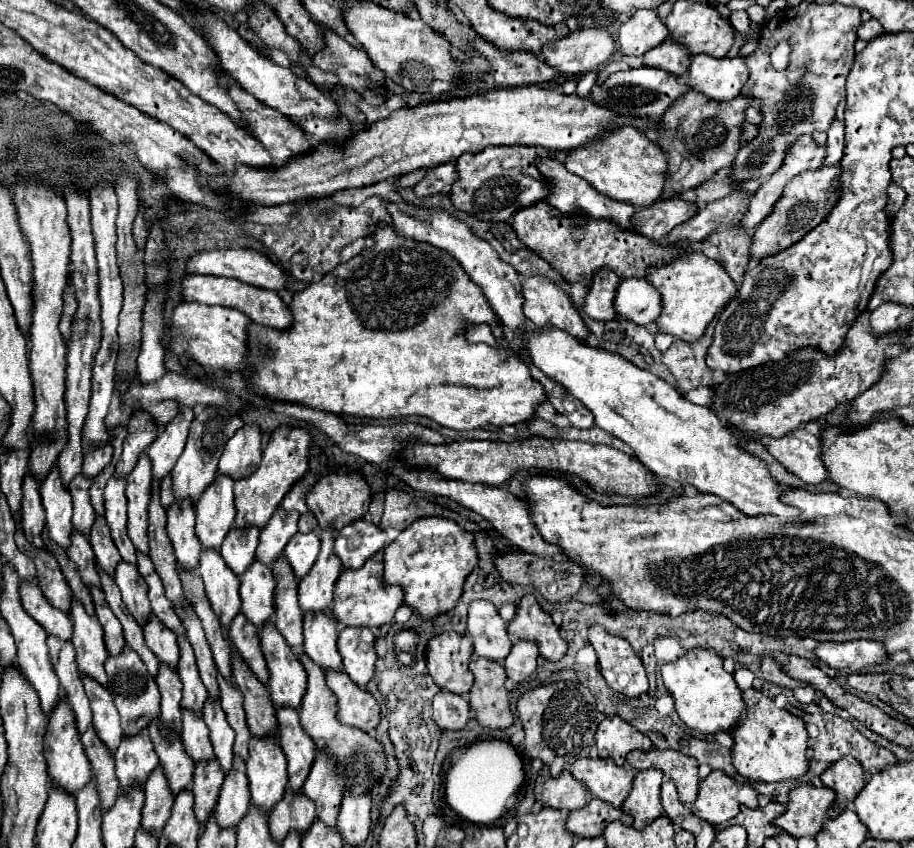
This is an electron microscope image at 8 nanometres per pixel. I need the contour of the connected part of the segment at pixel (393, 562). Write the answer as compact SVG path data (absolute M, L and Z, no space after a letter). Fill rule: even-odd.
M420 518L414 524L410 524L406 530L402 530L400 536L384 548L384 580L390 584L402 586L406 594L404 598L406 604L412 606L422 618L434 618L438 614L452 610L462 596L468 574L474 570L478 562L478 552L474 548L474 536L468 530L464 530L452 520L452 534L442 536L444 532L446 532L444 518Z

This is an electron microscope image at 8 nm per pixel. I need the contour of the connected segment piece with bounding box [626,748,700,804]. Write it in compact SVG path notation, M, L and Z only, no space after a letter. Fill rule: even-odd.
M634 750L626 760L634 770L658 768L666 778L674 780L678 786L678 794L682 804L692 804L698 796L698 762L692 756L686 756L678 750Z

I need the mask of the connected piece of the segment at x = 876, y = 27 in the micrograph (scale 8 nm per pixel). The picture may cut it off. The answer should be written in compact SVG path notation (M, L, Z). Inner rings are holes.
M871 18L867 22L863 22L857 30L859 39L870 41L876 36L884 33L882 25L874 18Z

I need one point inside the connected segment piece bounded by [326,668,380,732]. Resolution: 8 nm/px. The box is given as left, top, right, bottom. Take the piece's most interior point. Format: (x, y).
(356, 707)

